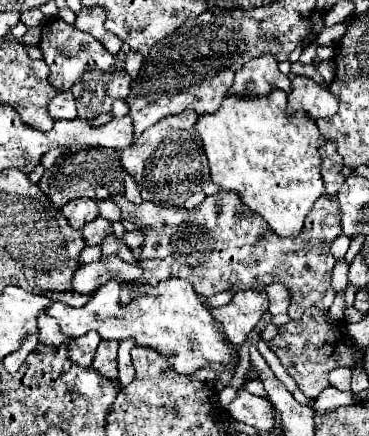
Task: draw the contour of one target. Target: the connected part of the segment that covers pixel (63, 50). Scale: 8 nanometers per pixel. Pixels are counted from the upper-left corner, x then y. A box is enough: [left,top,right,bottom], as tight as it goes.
[38,18,116,92]

